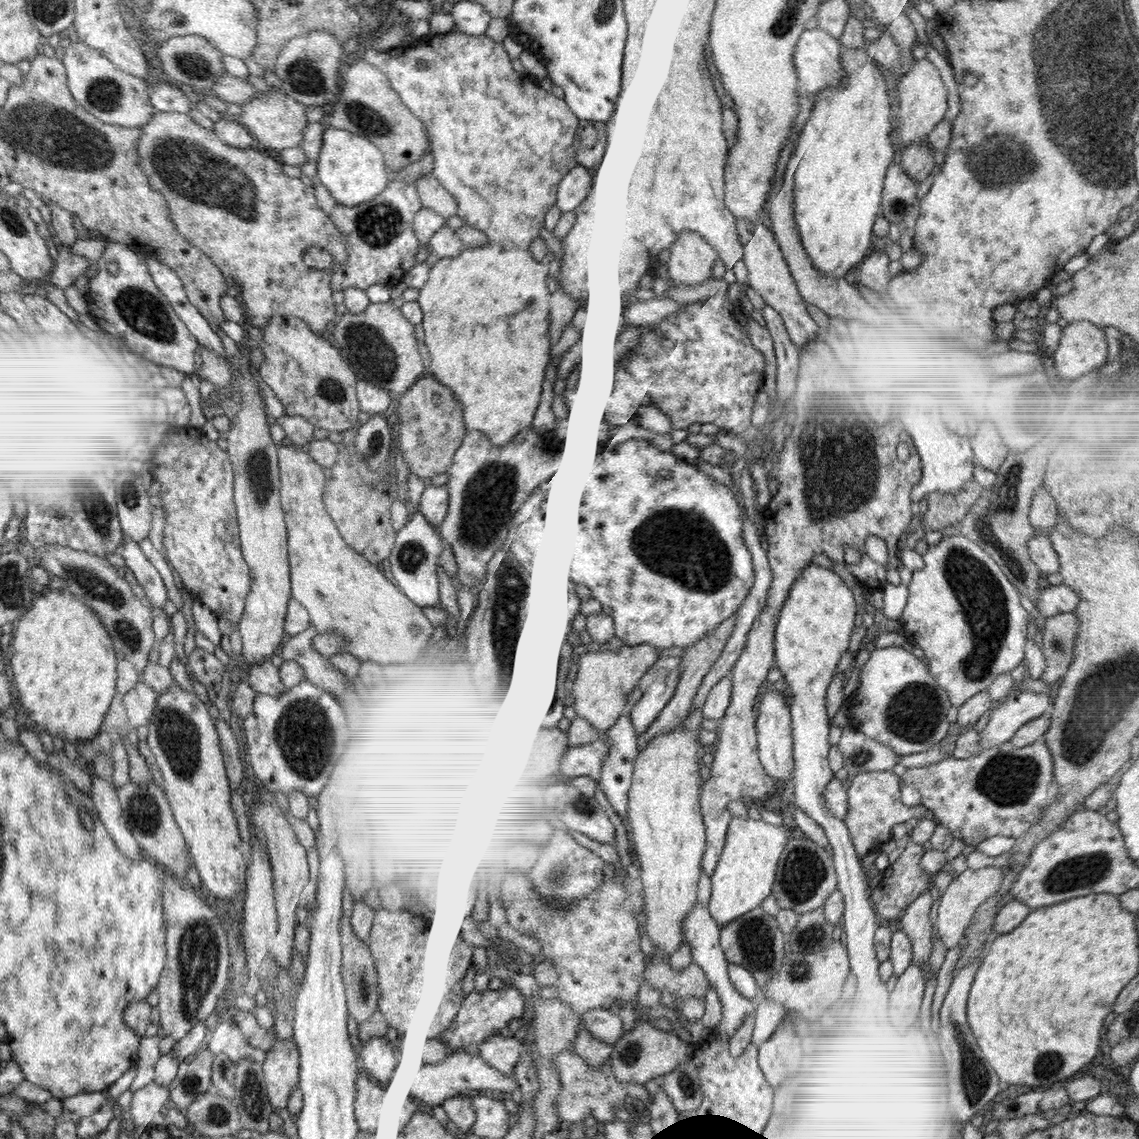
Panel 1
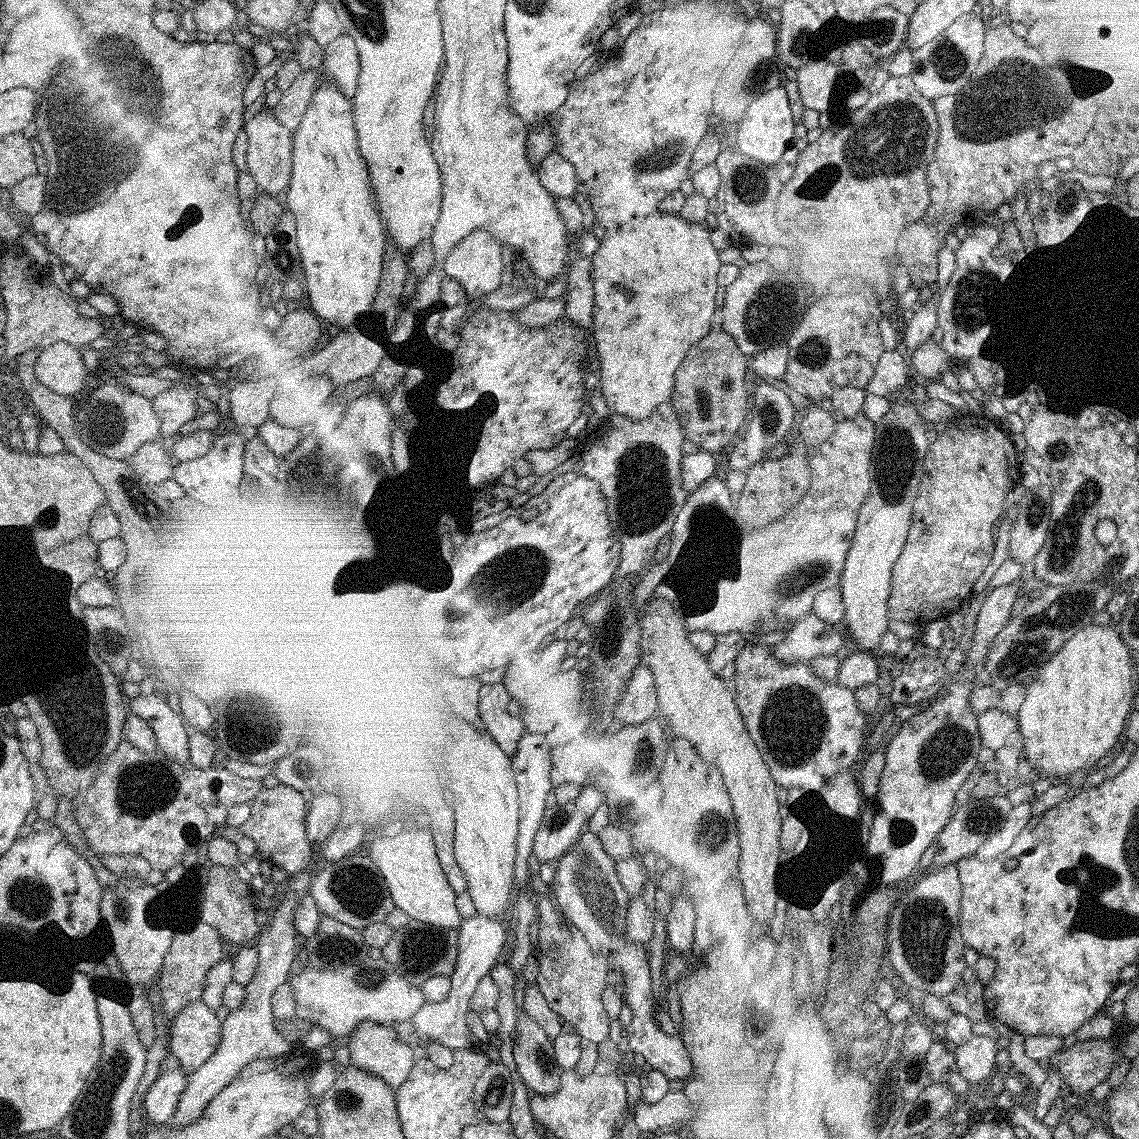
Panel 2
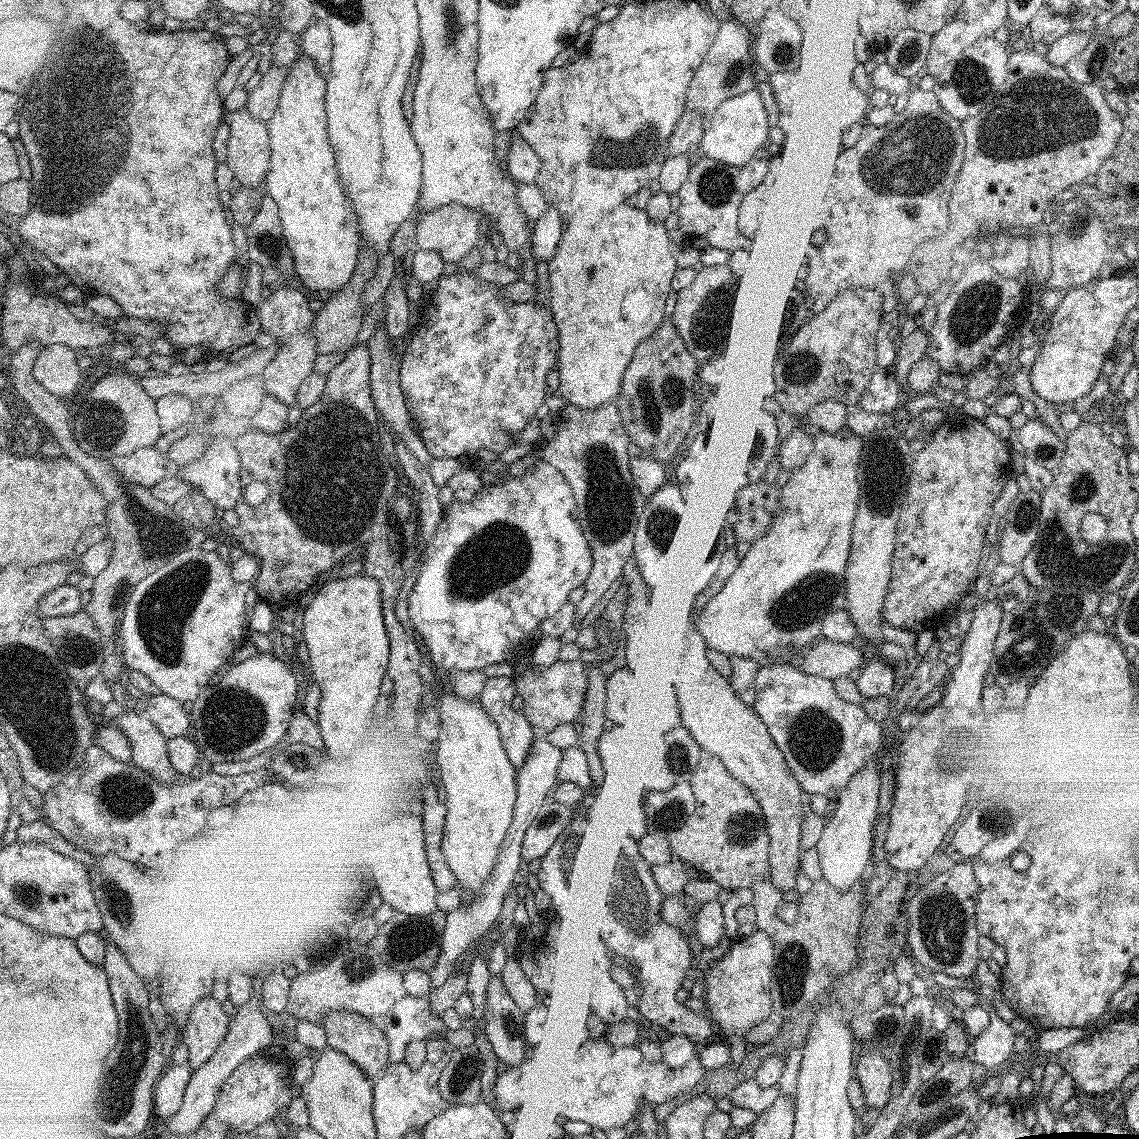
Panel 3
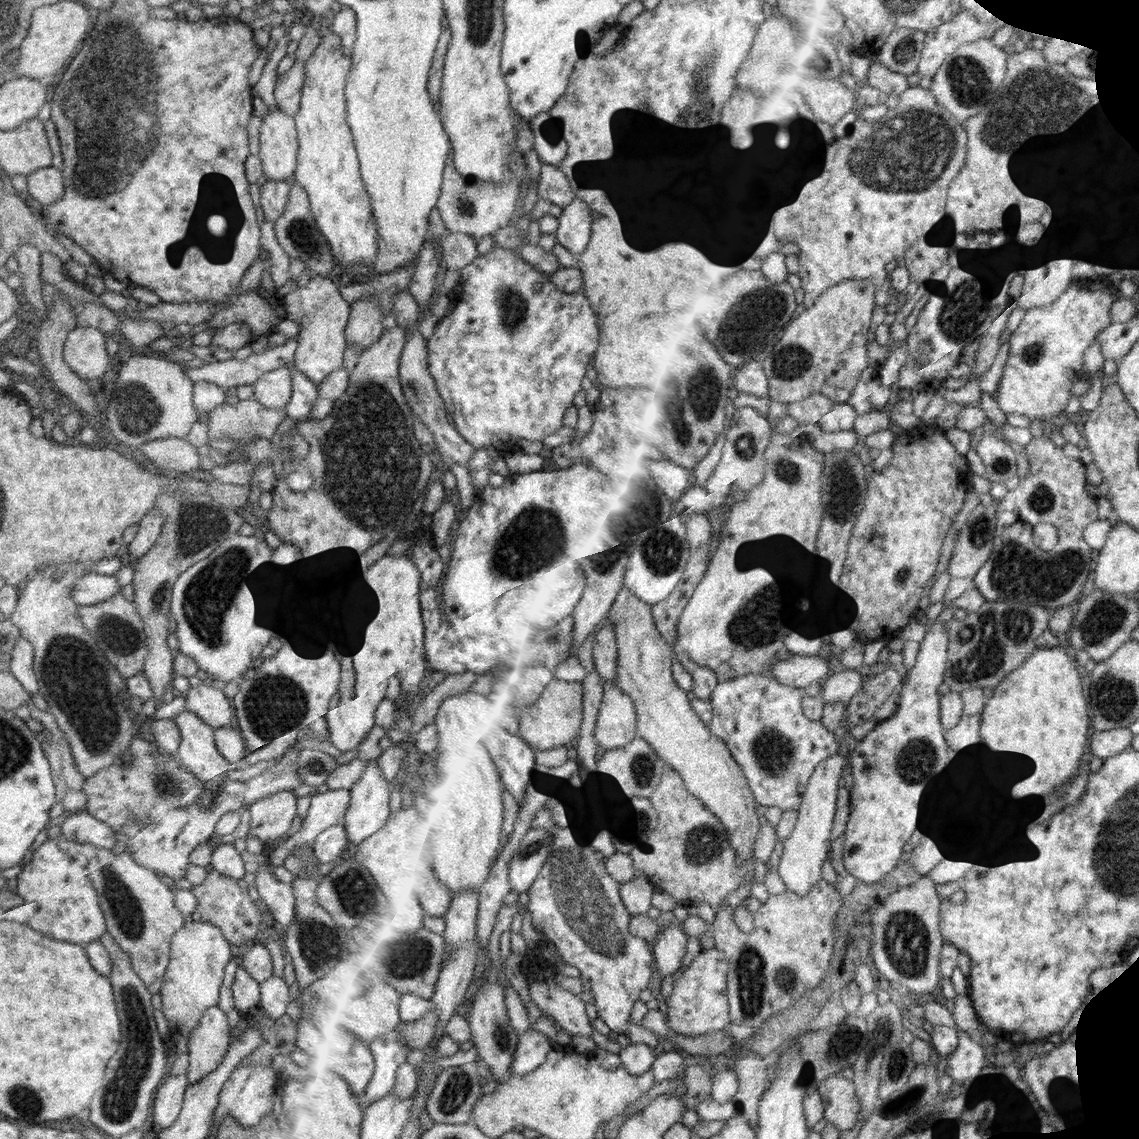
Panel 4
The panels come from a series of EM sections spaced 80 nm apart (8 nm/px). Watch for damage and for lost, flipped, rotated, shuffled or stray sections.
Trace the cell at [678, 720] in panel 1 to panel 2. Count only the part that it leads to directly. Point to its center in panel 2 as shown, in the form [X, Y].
[462, 694]

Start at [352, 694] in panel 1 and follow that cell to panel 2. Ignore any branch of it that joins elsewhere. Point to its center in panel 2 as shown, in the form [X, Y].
[810, 637]

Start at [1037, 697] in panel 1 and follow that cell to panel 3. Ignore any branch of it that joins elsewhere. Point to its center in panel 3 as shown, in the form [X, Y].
[150, 753]

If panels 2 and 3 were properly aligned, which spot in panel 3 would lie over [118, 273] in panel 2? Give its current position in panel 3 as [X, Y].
[111, 274]

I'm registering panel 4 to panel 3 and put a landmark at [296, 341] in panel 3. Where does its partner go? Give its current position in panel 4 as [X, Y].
[328, 327]

